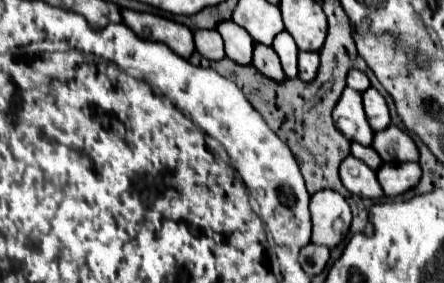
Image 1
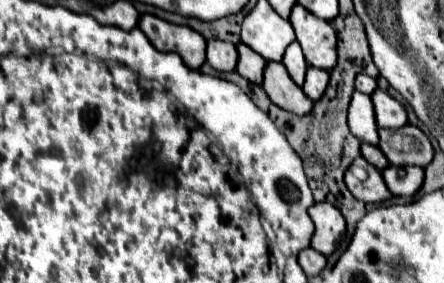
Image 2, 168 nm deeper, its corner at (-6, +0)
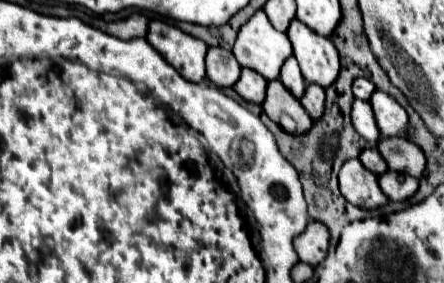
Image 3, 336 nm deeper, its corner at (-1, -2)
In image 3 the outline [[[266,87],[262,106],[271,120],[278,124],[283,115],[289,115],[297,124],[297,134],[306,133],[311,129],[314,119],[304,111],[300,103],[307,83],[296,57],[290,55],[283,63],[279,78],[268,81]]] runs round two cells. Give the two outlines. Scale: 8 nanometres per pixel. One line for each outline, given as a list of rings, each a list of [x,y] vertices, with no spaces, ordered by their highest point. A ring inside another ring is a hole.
[[[290,55],[286,61],[284,61],[279,75],[279,79],[291,94],[297,99],[300,99],[304,95],[307,83],[303,74],[300,71],[296,57]]]
[[[279,78],[268,81],[266,87],[262,106],[271,120],[278,124],[283,115],[289,115],[297,124],[297,134],[306,133],[311,129],[314,119],[304,111],[300,99],[295,98]]]

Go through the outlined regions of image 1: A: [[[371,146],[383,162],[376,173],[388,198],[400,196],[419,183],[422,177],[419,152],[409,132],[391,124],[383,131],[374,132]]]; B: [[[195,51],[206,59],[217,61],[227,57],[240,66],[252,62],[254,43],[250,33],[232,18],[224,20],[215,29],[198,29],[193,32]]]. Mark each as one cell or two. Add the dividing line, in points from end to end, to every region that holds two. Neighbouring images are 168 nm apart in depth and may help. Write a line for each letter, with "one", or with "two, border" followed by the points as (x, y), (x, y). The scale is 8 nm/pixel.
A: two, border (383, 162), (400, 162), (417, 162)
B: two, border (216, 28), (215, 30), (223, 43), (225, 56)

